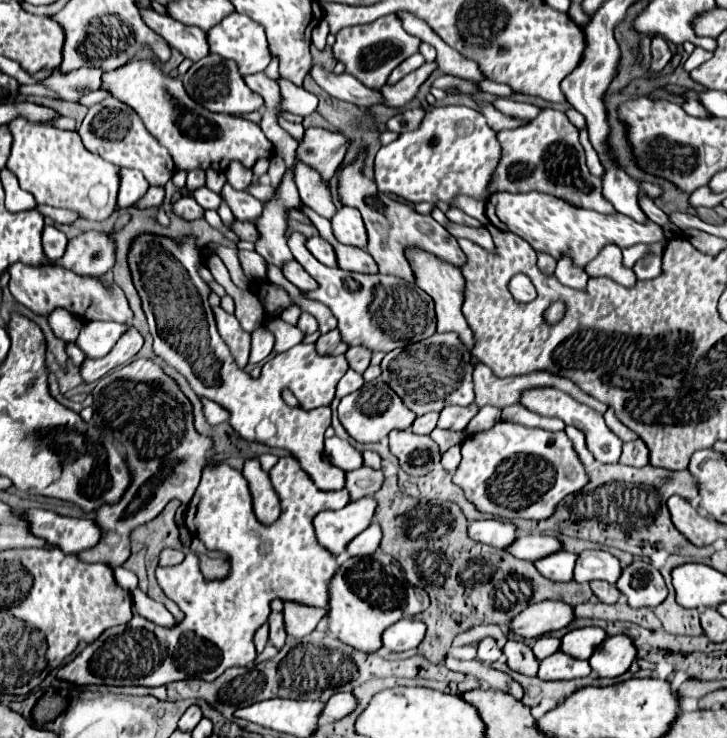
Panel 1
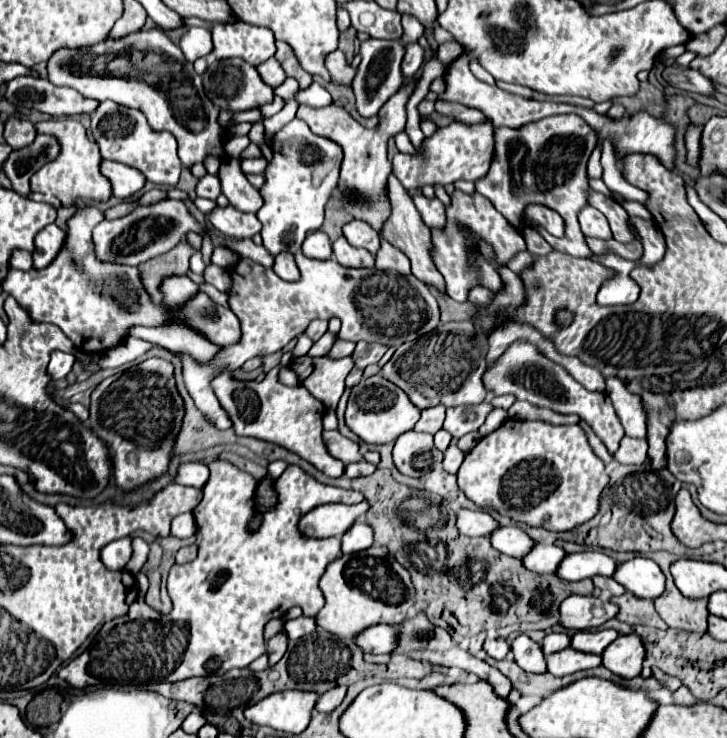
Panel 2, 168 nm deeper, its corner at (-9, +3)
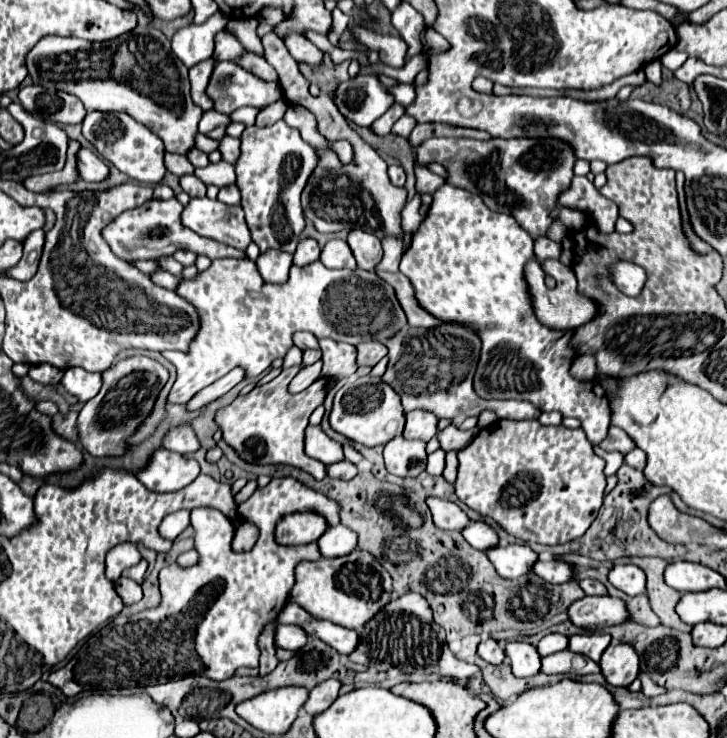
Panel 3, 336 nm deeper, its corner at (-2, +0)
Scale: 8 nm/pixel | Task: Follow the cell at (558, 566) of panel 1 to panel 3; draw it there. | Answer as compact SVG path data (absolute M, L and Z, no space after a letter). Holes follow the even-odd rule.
M496 545L486 551L492 561L496 573L504 579L518 579L530 573L530 565L538 559L538 555L528 545Z

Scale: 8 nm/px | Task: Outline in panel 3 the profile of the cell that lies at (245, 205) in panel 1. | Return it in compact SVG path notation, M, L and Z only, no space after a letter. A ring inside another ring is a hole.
M226 185L226 187L222 187L216 199L222 201L222 203L226 203L226 205L240 205L238 187L236 187L236 185Z

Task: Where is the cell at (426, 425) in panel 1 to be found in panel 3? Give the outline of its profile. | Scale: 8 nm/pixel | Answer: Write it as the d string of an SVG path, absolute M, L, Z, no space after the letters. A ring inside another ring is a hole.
M410 411L406 413L406 427L404 427L404 439L420 439L430 441L436 435L436 423L438 417L426 411Z

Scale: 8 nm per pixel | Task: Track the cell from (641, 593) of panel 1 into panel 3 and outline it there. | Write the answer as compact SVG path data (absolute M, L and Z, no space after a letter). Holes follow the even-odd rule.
M616 565L610 573L608 573L608 581L624 591L626 595L638 595L638 593L646 593L646 577L642 573L642 569L634 567L634 565Z

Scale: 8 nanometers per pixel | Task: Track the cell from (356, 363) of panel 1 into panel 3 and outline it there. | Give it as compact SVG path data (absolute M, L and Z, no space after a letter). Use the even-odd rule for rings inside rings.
M378 341L360 343L356 349L358 349L358 365L368 365L368 367L374 367L388 353L386 345Z

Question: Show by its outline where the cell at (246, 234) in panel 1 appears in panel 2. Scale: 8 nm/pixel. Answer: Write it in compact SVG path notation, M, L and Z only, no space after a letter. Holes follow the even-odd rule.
M233 206L227 208L215 208L209 216L209 222L213 224L215 230L223 232L225 236L231 238L251 238L253 234L257 234L261 230L261 222L257 220L255 214L247 214L247 212L239 212Z

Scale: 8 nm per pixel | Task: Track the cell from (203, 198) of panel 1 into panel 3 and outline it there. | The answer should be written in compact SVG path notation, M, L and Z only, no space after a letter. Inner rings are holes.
M182 175L180 177L180 187L190 197L206 197L206 185L196 175Z

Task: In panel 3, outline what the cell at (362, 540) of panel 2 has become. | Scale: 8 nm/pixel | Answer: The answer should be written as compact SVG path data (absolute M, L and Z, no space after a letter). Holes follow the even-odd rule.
M344 525L328 527L326 533L316 541L322 557L340 557L356 549L356 533Z

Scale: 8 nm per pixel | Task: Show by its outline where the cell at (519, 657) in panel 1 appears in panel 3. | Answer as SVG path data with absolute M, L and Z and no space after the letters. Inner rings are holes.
M508 643L506 655L516 677L534 677L540 671L540 655L530 643Z

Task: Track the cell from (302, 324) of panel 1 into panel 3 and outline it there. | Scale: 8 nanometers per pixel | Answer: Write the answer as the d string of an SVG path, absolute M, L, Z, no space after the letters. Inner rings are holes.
M296 333L294 335L294 345L298 349L320 349L318 347L318 339L312 335L312 333Z

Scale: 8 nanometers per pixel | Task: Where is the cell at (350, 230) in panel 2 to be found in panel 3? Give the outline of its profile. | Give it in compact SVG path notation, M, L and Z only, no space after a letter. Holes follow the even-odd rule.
M354 229L348 235L348 245L356 257L356 263L360 269L374 271L374 267L382 259L382 245L380 239L374 237L372 233L366 233L362 229Z

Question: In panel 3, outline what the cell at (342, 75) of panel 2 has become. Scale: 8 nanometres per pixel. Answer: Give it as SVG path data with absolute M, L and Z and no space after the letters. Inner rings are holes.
M288 31L284 37L282 37L288 53L298 61L298 63L308 63L308 65L318 65L322 61L322 51L312 45L306 37L302 37L300 33L296 31Z

